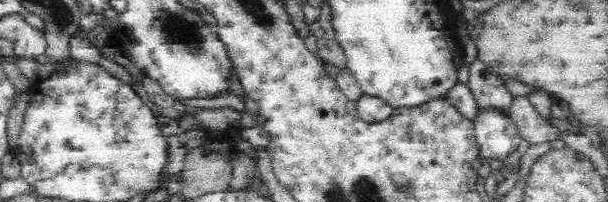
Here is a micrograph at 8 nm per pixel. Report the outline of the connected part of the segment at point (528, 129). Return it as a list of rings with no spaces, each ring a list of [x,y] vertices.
[[[513,97],[509,116],[516,125],[521,139],[528,143],[537,144],[561,138],[560,131],[540,116],[527,97]]]

